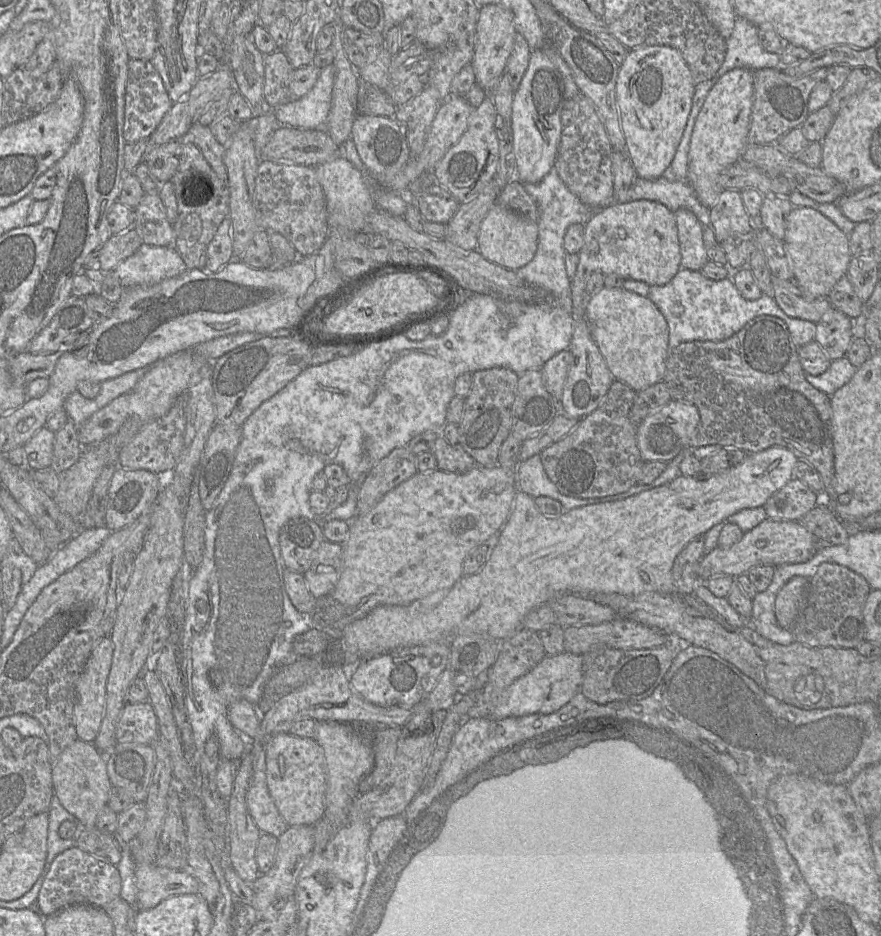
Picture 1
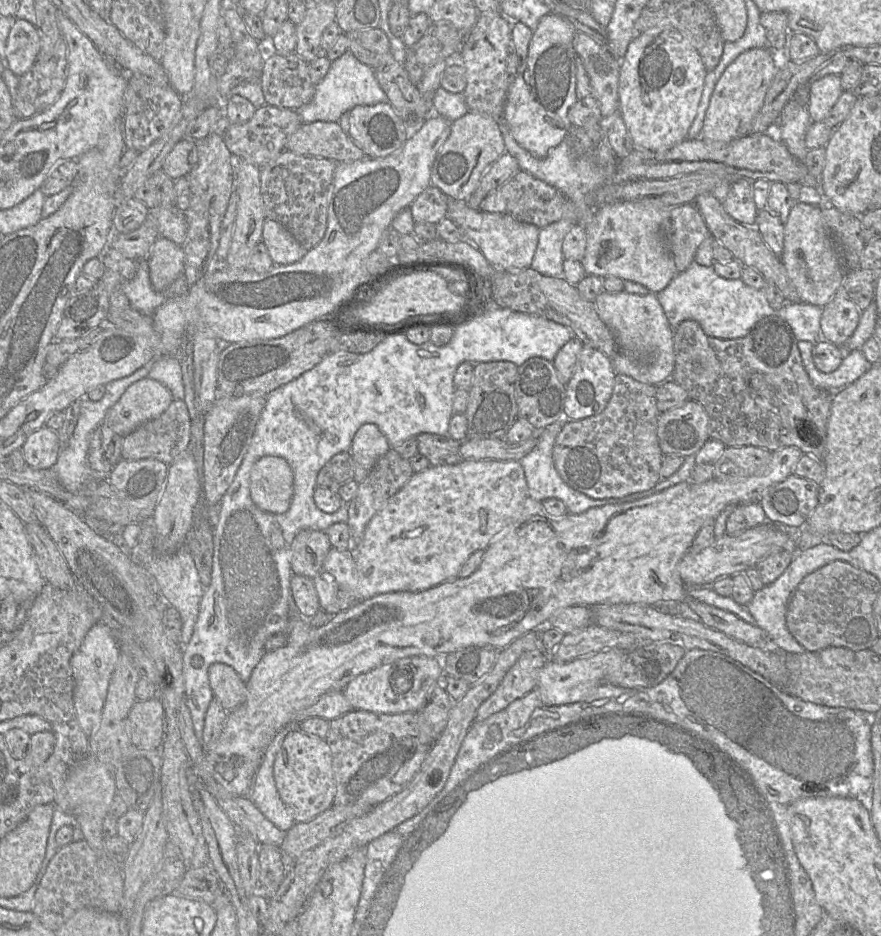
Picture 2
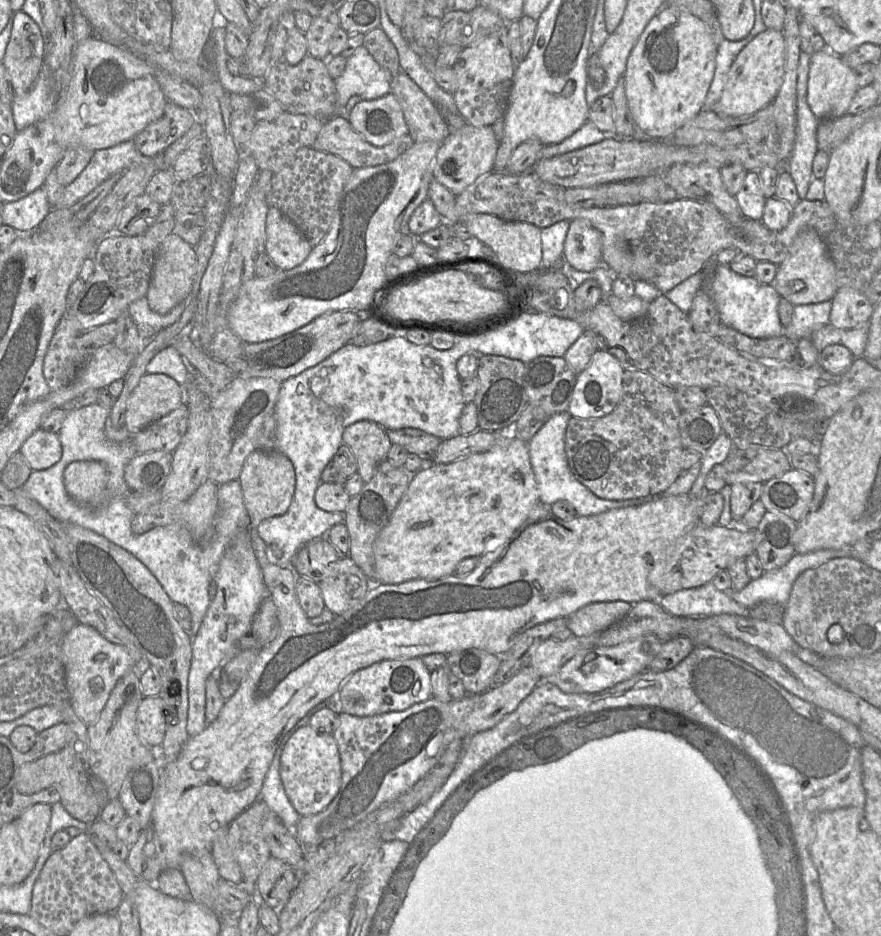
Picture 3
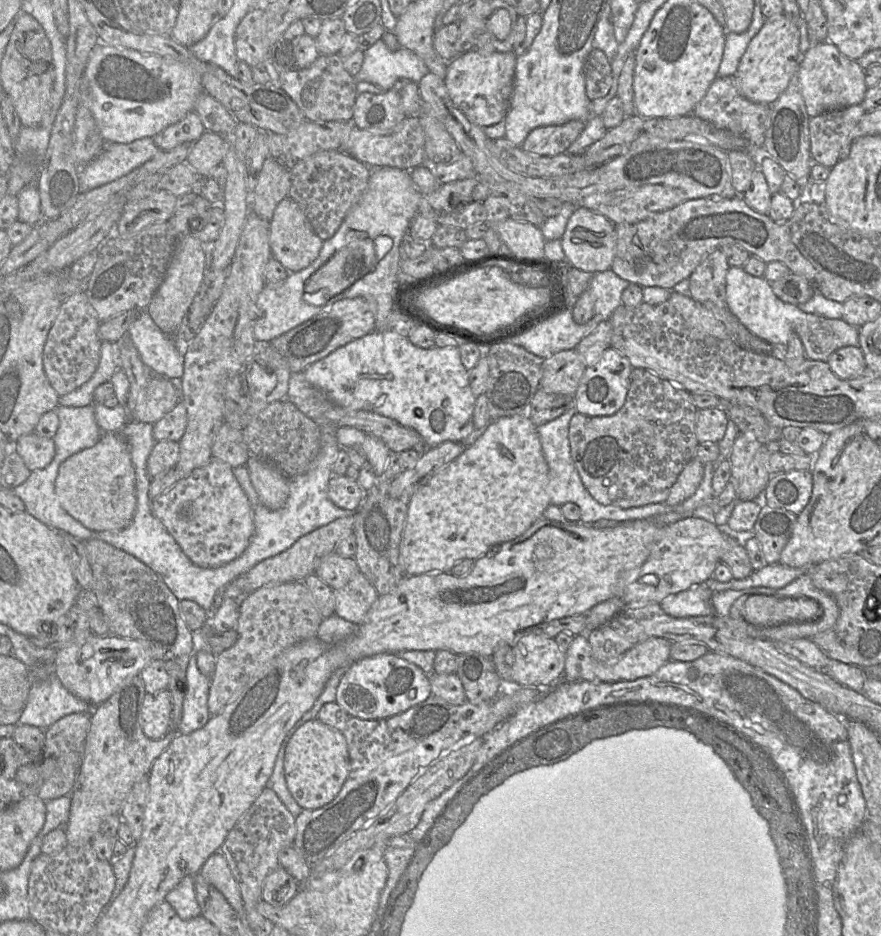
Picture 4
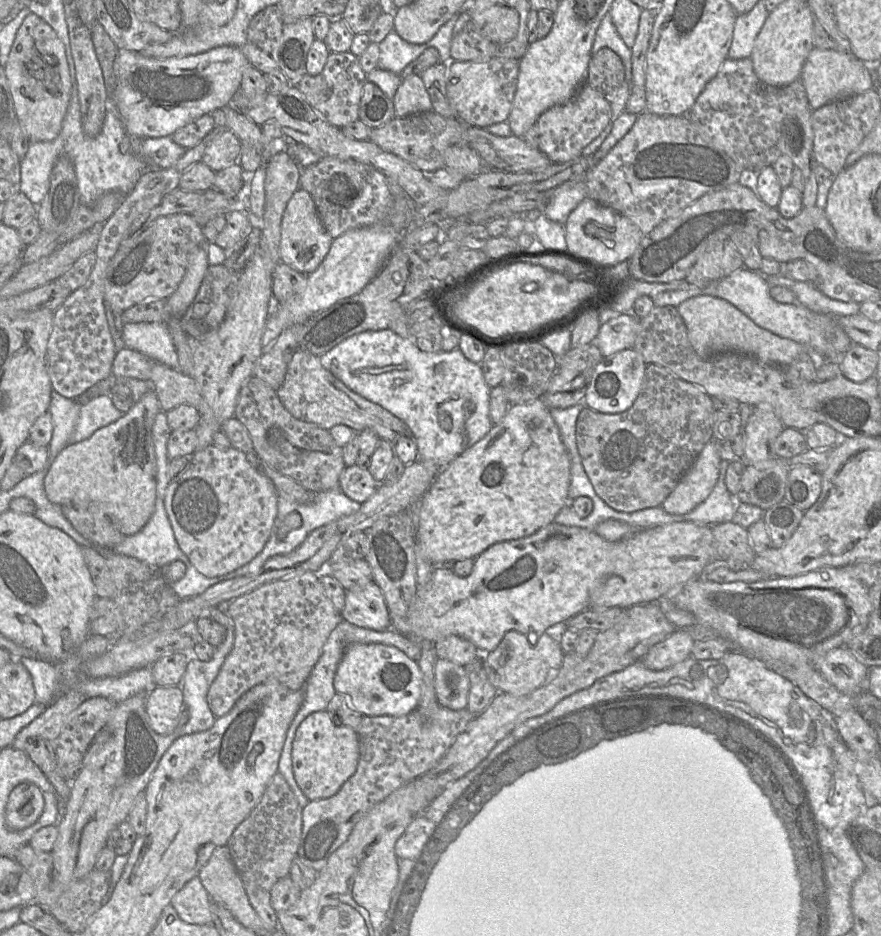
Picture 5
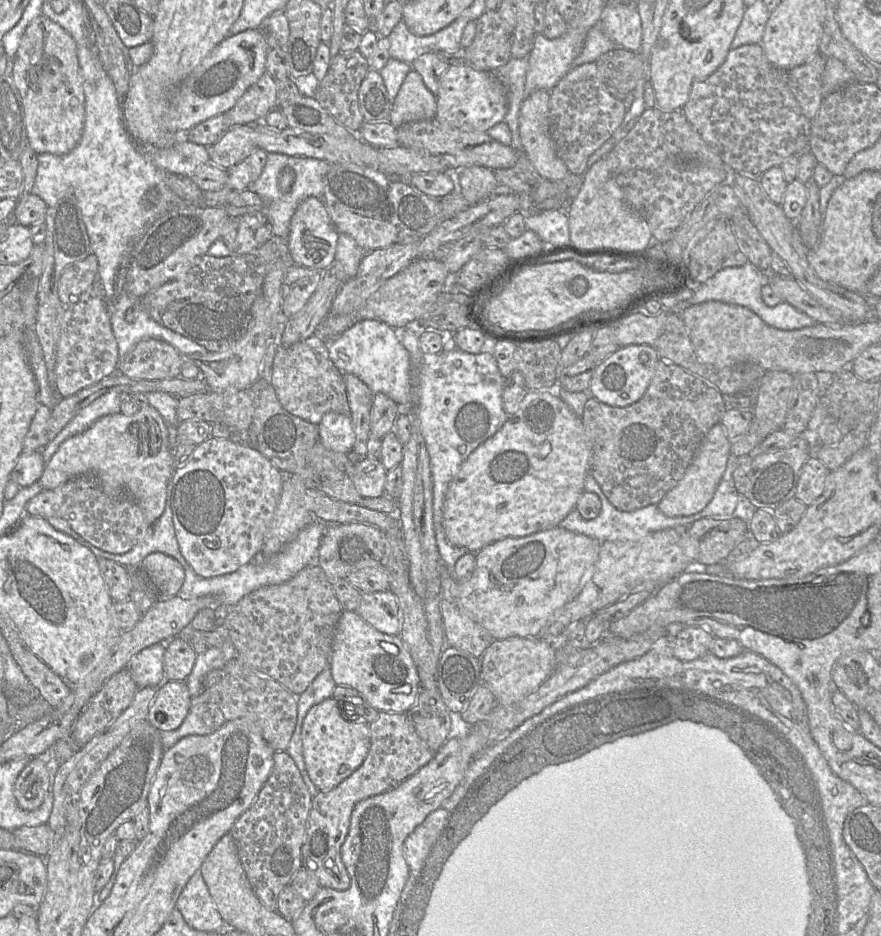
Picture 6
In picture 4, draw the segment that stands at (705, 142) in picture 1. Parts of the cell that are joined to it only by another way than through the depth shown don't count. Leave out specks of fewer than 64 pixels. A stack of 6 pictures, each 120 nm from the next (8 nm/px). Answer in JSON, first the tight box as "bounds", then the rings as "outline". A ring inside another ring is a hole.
{"bounds":[735,13,802,104],"outline":[[[783,13],[766,19],[759,32],[750,41],[740,59],[735,75],[735,84],[742,96],[755,103],[772,104],[787,88],[791,78],[797,75],[802,54],[798,27]]]}

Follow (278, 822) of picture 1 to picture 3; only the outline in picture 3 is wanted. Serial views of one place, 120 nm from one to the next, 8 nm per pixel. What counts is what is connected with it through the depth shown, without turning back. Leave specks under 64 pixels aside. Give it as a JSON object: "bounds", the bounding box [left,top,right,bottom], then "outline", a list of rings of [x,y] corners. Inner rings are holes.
{"bounds":[260,694,338,828],"outline":[[[338,694],[309,710],[308,713],[304,717],[302,717],[284,736],[276,749],[273,760],[264,778],[260,792],[260,799],[262,799],[269,806],[269,808],[277,814],[279,820],[288,828],[294,828],[301,816],[291,804],[281,781],[280,757],[291,735],[300,727],[307,725],[311,716],[316,711],[320,710],[323,707],[326,707],[328,703],[338,704]]]}

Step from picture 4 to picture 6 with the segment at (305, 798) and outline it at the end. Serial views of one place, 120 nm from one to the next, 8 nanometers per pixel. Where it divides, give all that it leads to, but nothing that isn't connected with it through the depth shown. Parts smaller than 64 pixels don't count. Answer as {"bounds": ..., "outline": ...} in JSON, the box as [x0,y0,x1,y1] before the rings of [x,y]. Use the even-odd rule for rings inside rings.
{"bounds":[301,698,370,791],"outline":[[[328,698],[309,709],[301,731],[303,757],[308,775],[321,791],[328,791],[350,776],[365,760],[370,747],[369,724],[342,718],[337,702]]]}

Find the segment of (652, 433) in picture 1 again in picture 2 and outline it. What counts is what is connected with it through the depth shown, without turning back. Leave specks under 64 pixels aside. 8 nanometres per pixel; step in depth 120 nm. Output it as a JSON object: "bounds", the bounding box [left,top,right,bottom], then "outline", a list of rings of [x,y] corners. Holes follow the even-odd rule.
{"bounds":[657,400,710,455],"outline":[[[693,400],[660,414],[657,437],[664,455],[695,455],[710,439],[709,418],[704,407]]]}

